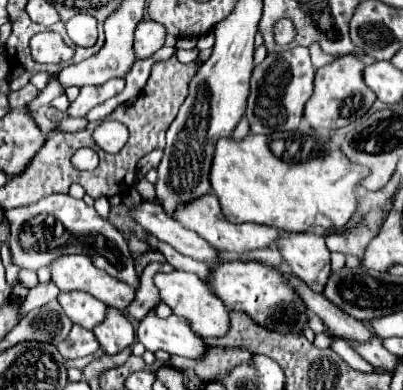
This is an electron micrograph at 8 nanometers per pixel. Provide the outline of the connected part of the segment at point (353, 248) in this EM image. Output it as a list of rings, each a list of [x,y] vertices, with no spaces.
[[[359,224],[353,230],[347,230],[343,234],[329,234],[325,238],[325,242],[327,242],[327,246],[329,246],[331,252],[353,254],[359,260],[363,260],[363,252],[365,252],[365,248],[367,248],[367,244],[371,242],[373,236],[375,234],[365,224]]]

